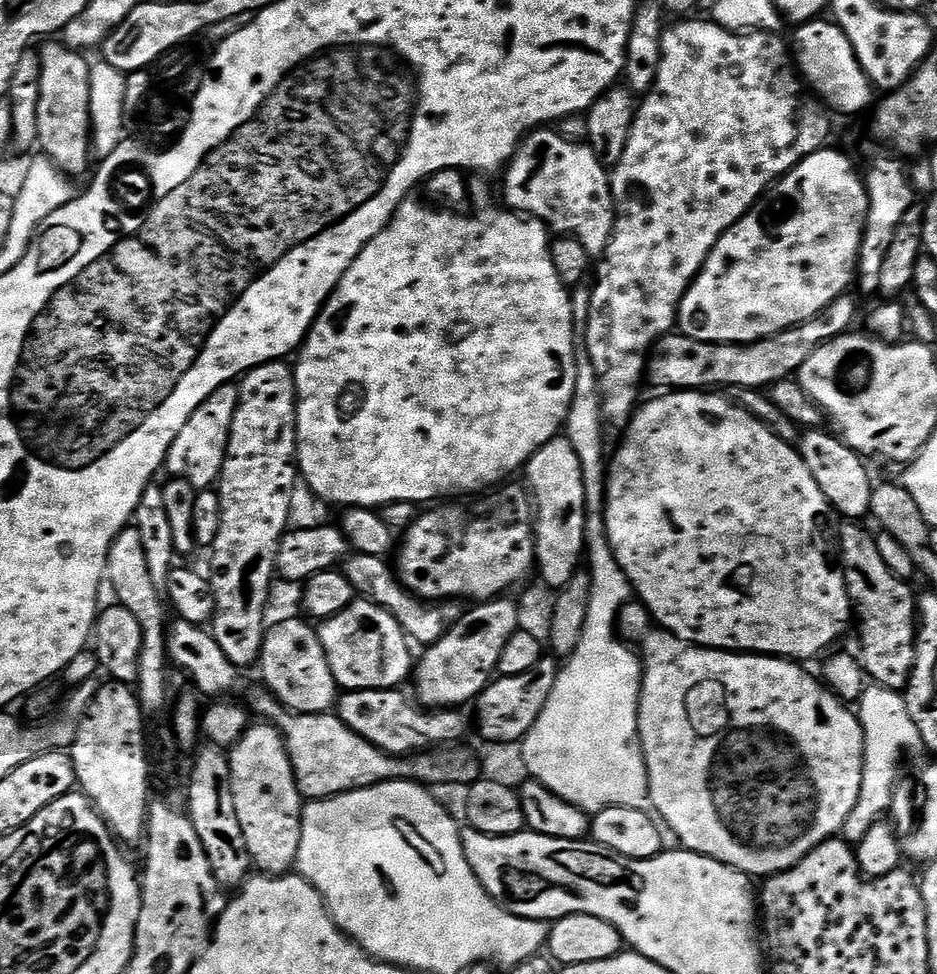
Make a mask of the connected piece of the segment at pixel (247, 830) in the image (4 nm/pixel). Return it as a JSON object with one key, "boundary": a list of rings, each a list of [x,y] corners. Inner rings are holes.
{"boundary":[[[249,723],[246,734],[242,734],[240,741],[232,745],[228,752],[228,761],[230,790],[234,794],[234,811],[238,813],[238,823],[242,825],[242,838],[246,838],[246,850],[250,854],[255,871],[265,876],[283,876],[291,873],[298,858],[298,846],[302,842],[302,814],[306,800],[300,794],[284,735],[275,724]]]}

